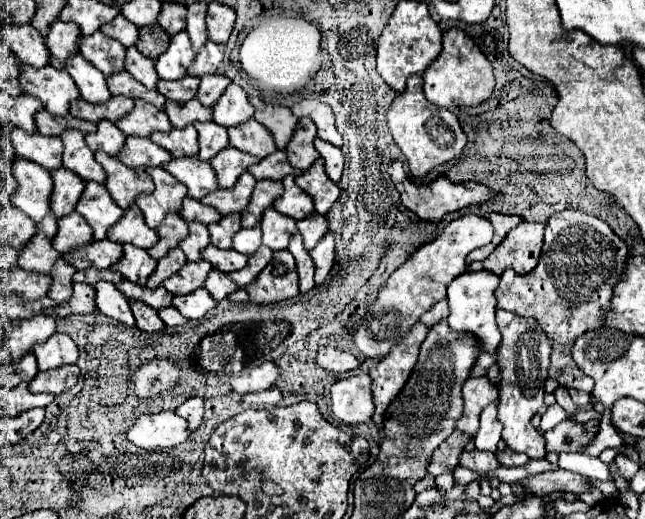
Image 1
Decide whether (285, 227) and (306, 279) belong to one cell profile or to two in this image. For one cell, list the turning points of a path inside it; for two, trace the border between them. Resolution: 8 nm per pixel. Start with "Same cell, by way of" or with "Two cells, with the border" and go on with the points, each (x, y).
Two cells, with the border (288, 248), (288, 245), (291, 243), (292, 237), (296, 233), (299, 233)

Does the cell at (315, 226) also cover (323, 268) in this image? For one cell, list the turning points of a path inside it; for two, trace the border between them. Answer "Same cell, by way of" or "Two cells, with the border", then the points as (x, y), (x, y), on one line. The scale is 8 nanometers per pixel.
Two cells, with the border (309, 252), (316, 246), (316, 243), (320, 242), (320, 239), (323, 239), (323, 236), (327, 234), (329, 230)

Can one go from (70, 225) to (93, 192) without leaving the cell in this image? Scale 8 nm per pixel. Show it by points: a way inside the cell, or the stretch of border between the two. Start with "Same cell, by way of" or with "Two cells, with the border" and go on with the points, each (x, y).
Two cells, with the border (75, 210), (78, 213), (80, 213), (80, 215), (82, 215), (84, 219), (86, 219), (88, 225), (90, 225), (90, 227), (92, 228), (93, 240)

